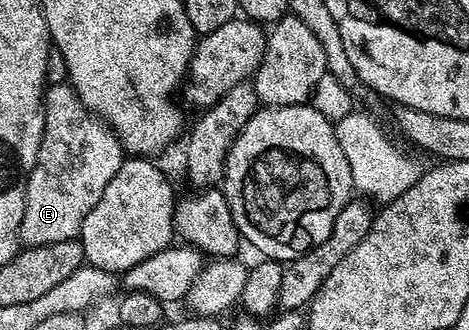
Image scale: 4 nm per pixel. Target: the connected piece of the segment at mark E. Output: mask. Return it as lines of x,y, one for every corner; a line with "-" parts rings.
67,82
56,86
48,85
43,96
43,139
39,149
39,158
27,181
25,196
25,216
21,216
19,241
24,247
61,244
61,240
78,239
85,216
93,212
105,184
117,176
121,164
125,161
125,151
115,133
106,122
95,117
88,110
77,92

